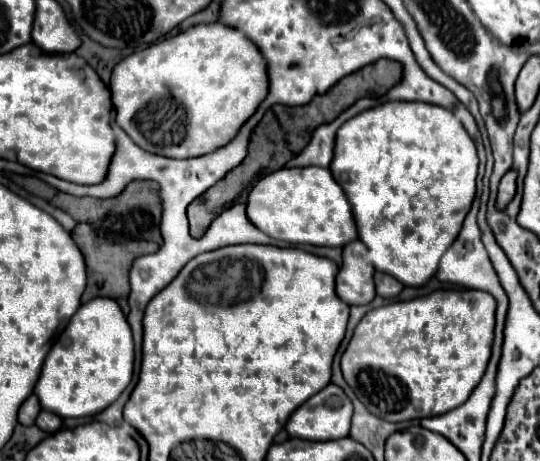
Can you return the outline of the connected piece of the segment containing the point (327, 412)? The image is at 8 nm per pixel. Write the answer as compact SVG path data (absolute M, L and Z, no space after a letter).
M326 385L322 391L312 395L304 405L300 405L292 417L286 423L286 431L290 437L300 437L300 439L310 439L310 441L330 441L330 439L340 439L348 435L350 429L350 417L352 417L352 403L346 397L346 393L336 387L336 385Z

